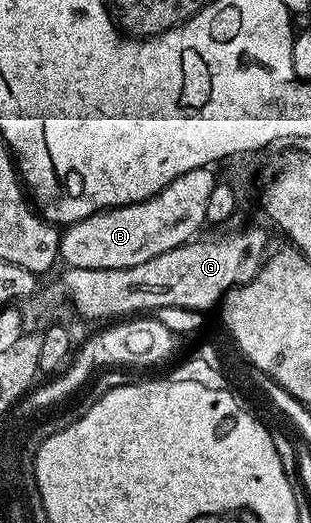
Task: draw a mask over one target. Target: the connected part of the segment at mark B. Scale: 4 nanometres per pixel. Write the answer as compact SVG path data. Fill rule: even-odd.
M208 167L186 171L186 175L174 179L174 183L170 183L150 199L133 205L103 209L101 213L67 226L60 235L60 261L69 269L129 269L138 267L138 263L146 263L146 259L154 259L174 247L187 245L197 236L196 228L206 222L206 203L218 184L218 177L212 172Z

